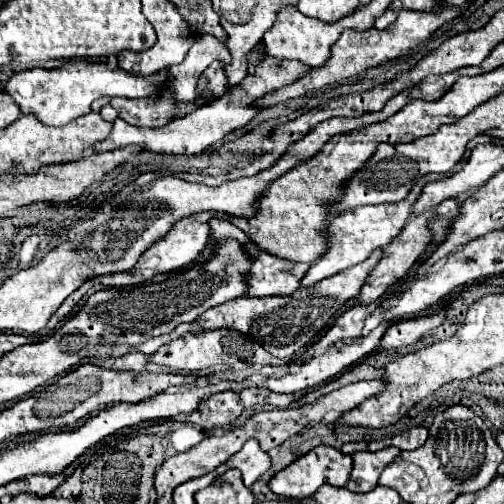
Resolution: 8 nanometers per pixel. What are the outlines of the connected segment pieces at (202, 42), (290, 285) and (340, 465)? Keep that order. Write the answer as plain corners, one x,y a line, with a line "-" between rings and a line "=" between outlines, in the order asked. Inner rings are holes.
200,34
188,50
186,58
178,66
170,68
170,84
178,100
194,100
196,84
202,76
202,70
206,70
206,66
210,66
210,62
214,62
216,58
228,62
230,54
224,50
224,44
218,42
214,36
=
248,246
248,258
252,260
252,266
246,274
248,298
292,294
294,290
298,290
300,278
308,270
308,264
288,262
256,248
254,252
250,252
250,246
=
318,446
318,448
310,450
306,456
298,458
290,466
286,466
282,472
278,472
270,480
270,490
284,498
302,500
302,498
312,496
324,482
330,482
332,486
344,486
348,482
350,470
352,470
352,456
342,454
340,450
330,448
330,446

